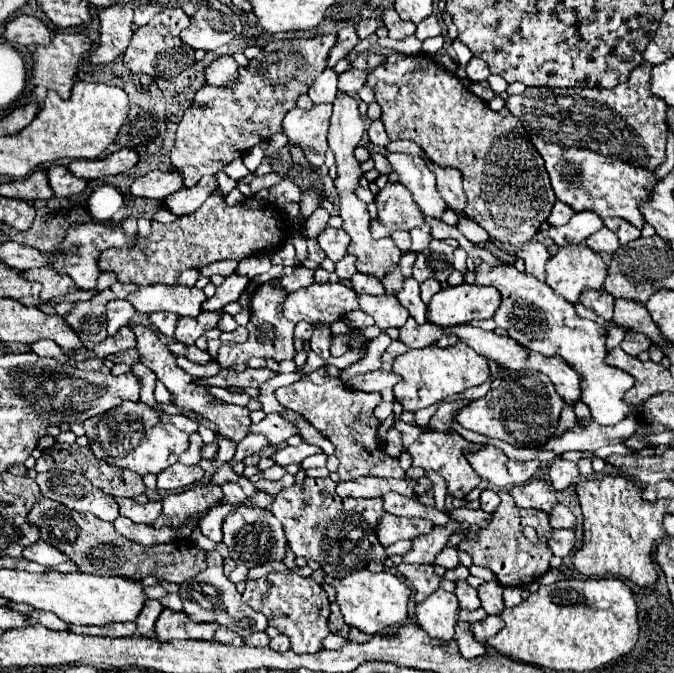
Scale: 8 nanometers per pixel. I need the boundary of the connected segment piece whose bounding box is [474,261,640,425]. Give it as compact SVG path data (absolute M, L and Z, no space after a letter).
M482 261L476 271L476 285L496 287L502 296L502 302L493 320L498 327L508 331L508 337L520 341L532 351L538 351L546 357L562 357L576 373L582 377L582 401L590 407L592 419L600 425L616 425L628 413L640 413L634 405L624 401L624 393L634 385L634 377L622 369L610 367L604 363L608 355L606 349L606 327L596 321L578 317L574 305L564 297L552 293L552 289L528 273L520 273L512 263L498 261L490 265Z

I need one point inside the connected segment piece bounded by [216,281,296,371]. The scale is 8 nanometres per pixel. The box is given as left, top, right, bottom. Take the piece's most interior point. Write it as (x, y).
(271, 335)

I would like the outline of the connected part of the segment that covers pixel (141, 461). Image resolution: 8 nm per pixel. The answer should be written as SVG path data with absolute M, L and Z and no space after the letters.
M124 403L120 407L110 409L108 413L90 417L84 421L86 437L90 441L92 453L112 465L112 451L120 451L118 461L120 469L128 469L138 475L160 475L164 469L174 465L188 449L188 433L176 429L170 423L164 423L158 419L158 415L144 403Z

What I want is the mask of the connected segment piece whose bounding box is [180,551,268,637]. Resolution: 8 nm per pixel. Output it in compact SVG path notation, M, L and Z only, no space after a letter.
M206 551L206 561L208 561L208 567L204 573L200 573L194 579L180 585L180 599L184 603L184 613L188 613L188 617L192 617L192 621L196 621L196 623L224 625L224 627L236 631L240 637L248 637L256 631L266 631L266 627L268 627L266 617L262 613L254 611L252 607L248 607L240 599L240 593L236 591L234 583L230 583L228 577L224 575L224 569L222 569L224 561L222 561L220 553Z

